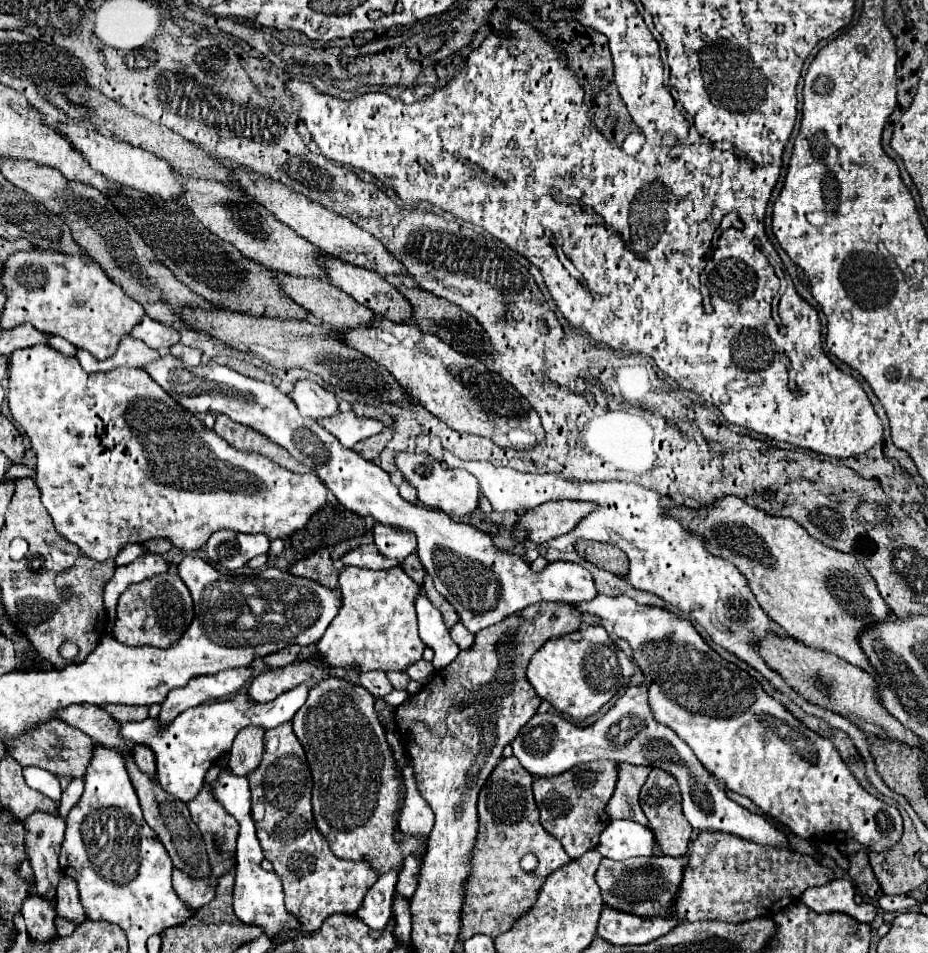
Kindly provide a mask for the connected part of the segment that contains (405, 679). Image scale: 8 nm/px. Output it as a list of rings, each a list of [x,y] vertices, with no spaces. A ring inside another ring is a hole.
[[[389,672],[387,678],[389,678],[389,682],[393,684],[395,690],[405,690],[407,684],[409,684],[409,680],[411,680],[407,672]]]

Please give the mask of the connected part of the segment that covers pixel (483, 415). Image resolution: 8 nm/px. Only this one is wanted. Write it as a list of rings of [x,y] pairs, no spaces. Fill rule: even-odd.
[[[377,318],[367,328],[345,330],[343,338],[355,350],[385,366],[423,408],[453,430],[483,436],[497,446],[515,450],[533,448],[545,436],[539,414],[511,384],[477,358],[463,356],[437,336],[419,332],[415,324],[395,324]]]

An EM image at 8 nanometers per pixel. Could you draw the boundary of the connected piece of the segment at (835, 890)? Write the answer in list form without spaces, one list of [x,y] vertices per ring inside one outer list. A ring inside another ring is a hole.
[[[838,879],[827,882],[825,886],[809,887],[801,895],[800,901],[819,914],[821,912],[841,912],[841,914],[855,918],[857,922],[865,922],[865,924],[873,922],[875,906],[865,904],[863,908],[859,908],[853,896],[855,892],[853,892],[851,881]]]

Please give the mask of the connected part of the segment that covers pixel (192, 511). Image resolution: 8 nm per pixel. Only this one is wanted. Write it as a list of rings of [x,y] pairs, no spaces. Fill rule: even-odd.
[[[37,344],[27,350],[17,350],[11,354],[11,378],[7,388],[7,404],[11,408],[13,418],[23,426],[27,432],[35,452],[37,452],[37,484],[41,490],[41,502],[51,514],[55,528],[59,534],[63,534],[69,542],[77,544],[85,556],[93,560],[109,560],[115,558],[123,544],[139,544],[151,538],[169,538],[173,546],[181,550],[201,550],[213,532],[217,530],[235,530],[241,534],[265,534],[269,540],[277,538],[289,538],[297,530],[303,530],[311,516],[327,506],[329,502],[329,490],[325,484],[317,478],[315,472],[309,474],[295,474],[285,468],[279,468],[275,462],[271,462],[265,456],[259,454],[247,454],[239,452],[233,446],[229,446],[223,438],[219,438],[213,430],[205,428],[191,412],[187,412],[183,406],[179,406],[143,368],[115,368],[111,372],[97,372],[87,374],[77,358],[67,358],[53,350],[47,344]]]

